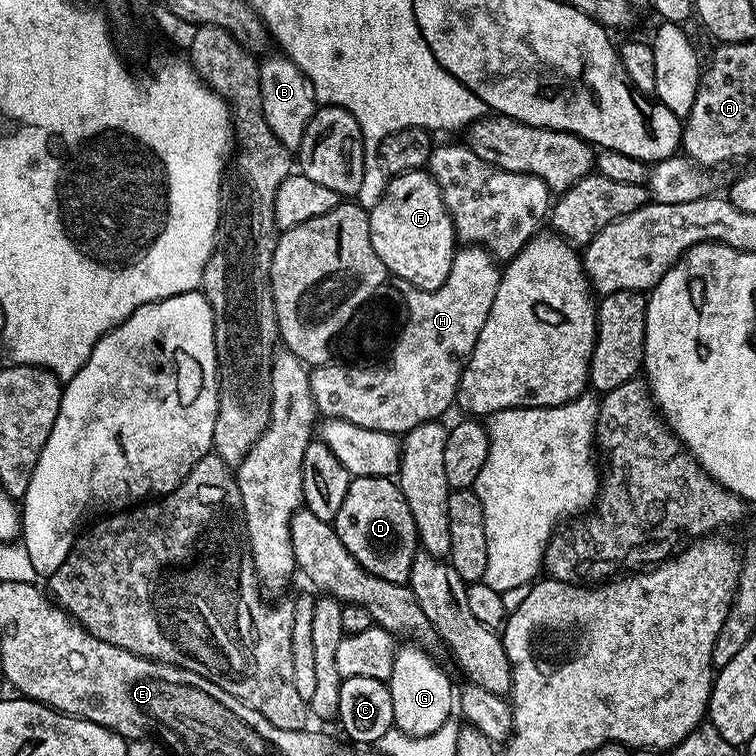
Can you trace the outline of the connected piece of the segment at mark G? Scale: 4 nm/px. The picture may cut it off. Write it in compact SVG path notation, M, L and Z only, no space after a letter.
M404 642L397 647L396 657L392 660L392 676L387 680L390 694L393 696L393 725L407 736L425 736L434 734L454 712L454 688L452 680L427 656L425 649L416 642Z

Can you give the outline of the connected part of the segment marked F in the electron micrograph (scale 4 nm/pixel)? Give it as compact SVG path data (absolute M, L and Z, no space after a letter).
M427 171L404 172L400 176L389 179L384 188L378 206L374 206L368 213L370 222L370 242L374 242L374 254L384 264L389 273L393 272L396 280L405 280L422 290L438 290L442 282L446 282L446 274L450 274L452 259L458 251L456 231L452 225L450 214L444 205L440 187L436 179Z

